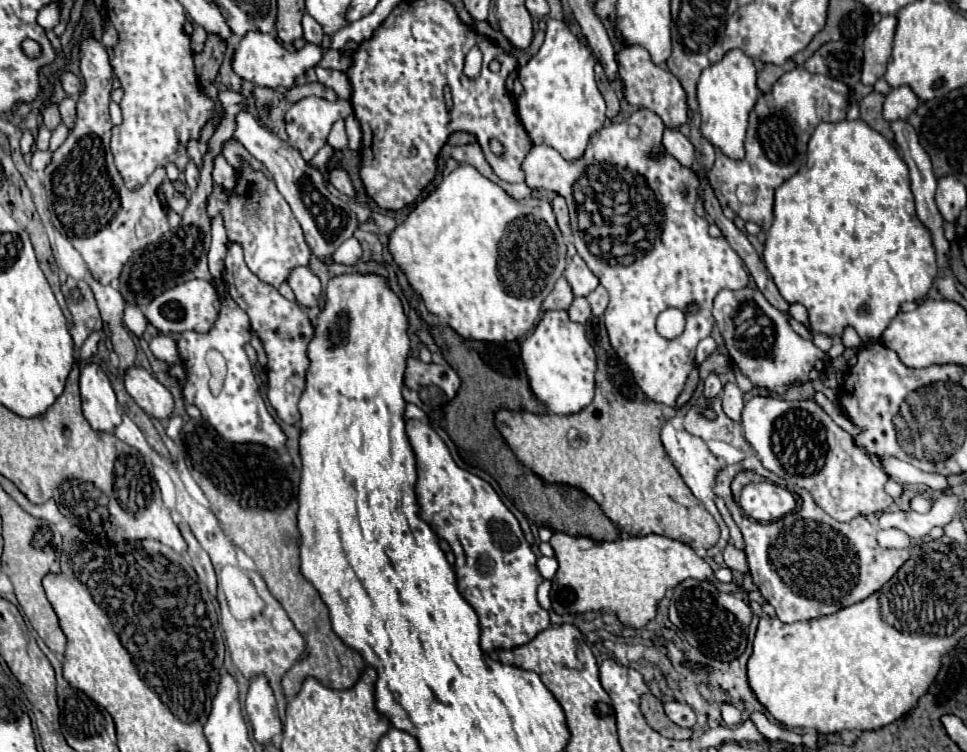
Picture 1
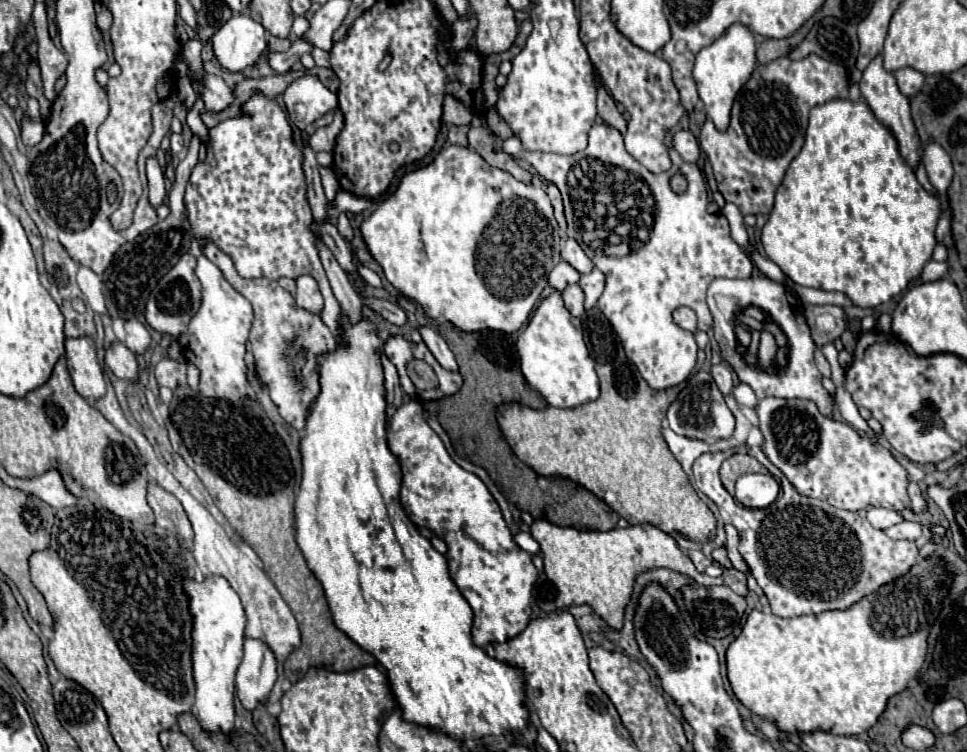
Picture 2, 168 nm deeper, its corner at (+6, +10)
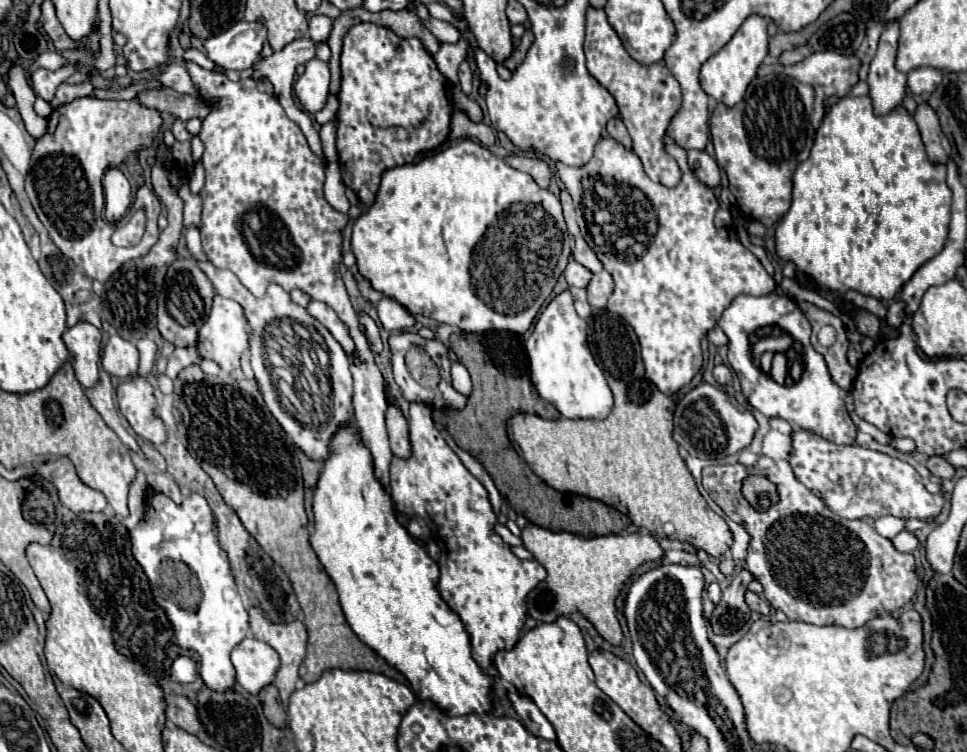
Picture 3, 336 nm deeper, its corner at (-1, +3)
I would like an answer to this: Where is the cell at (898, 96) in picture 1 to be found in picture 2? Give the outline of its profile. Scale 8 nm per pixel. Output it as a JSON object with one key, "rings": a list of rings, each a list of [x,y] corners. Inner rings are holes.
{"rings":[[[901,68],[895,72],[895,78],[905,96],[915,96],[915,92],[919,92],[925,84],[925,76],[915,68]]]}

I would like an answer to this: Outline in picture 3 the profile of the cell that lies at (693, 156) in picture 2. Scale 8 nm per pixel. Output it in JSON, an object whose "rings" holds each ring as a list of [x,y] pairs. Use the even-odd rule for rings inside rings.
{"rings":[[[690,149],[688,163],[690,163],[690,169],[694,171],[694,175],[700,181],[704,181],[708,187],[716,187],[720,183],[720,169],[718,169],[716,161],[706,151]]]}

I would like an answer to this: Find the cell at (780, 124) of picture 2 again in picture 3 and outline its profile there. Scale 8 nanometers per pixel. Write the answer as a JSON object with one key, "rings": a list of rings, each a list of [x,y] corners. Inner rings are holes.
{"rings":[[[818,51],[792,67],[784,67],[780,63],[776,65],[764,63],[758,69],[758,75],[752,79],[740,103],[736,103],[732,109],[722,105],[714,109],[710,119],[710,133],[716,149],[716,161],[726,171],[730,181],[730,191],[736,197],[736,203],[744,217],[760,221],[764,227],[772,227],[786,215],[792,201],[792,175],[796,167],[802,161],[806,161],[810,155],[816,131],[826,113],[826,99],[830,95],[838,99],[848,97],[852,87],[858,83],[858,69],[860,65],[856,57],[834,55],[832,51]],[[802,85],[808,85],[812,89],[812,103],[808,105],[804,105],[802,101]]]}

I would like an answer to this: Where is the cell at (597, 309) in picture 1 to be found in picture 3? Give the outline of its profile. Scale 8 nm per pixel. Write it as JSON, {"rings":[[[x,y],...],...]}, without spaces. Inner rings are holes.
{"rings":[[[600,271],[596,275],[592,275],[590,283],[588,283],[588,303],[594,309],[602,309],[606,307],[608,297],[612,295],[612,275],[608,271]]]}

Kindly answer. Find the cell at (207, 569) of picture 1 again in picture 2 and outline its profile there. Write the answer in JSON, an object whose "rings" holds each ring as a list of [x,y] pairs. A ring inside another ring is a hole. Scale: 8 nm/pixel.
{"rings":[[[149,480],[147,502],[151,504],[157,526],[161,526],[165,530],[173,530],[181,540],[193,540],[193,530],[191,530],[189,518],[181,506],[181,502],[171,492],[167,492],[165,488],[161,488],[159,484]]]}

